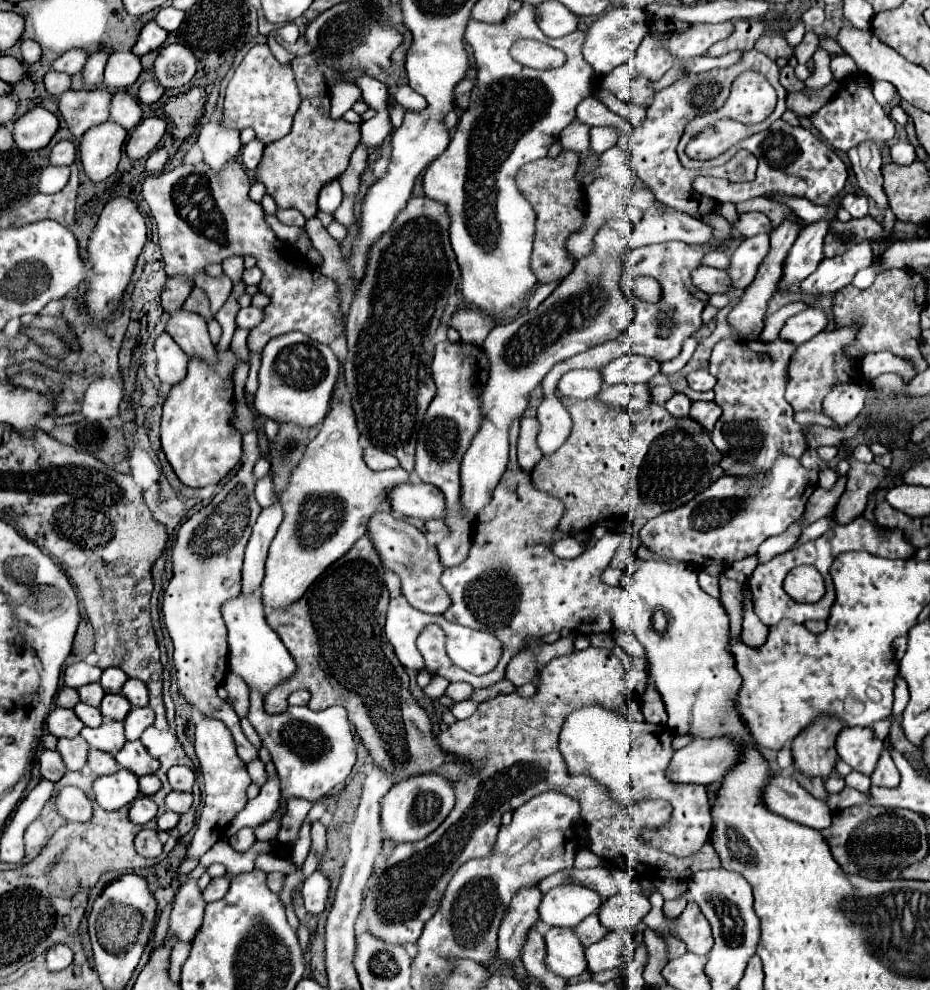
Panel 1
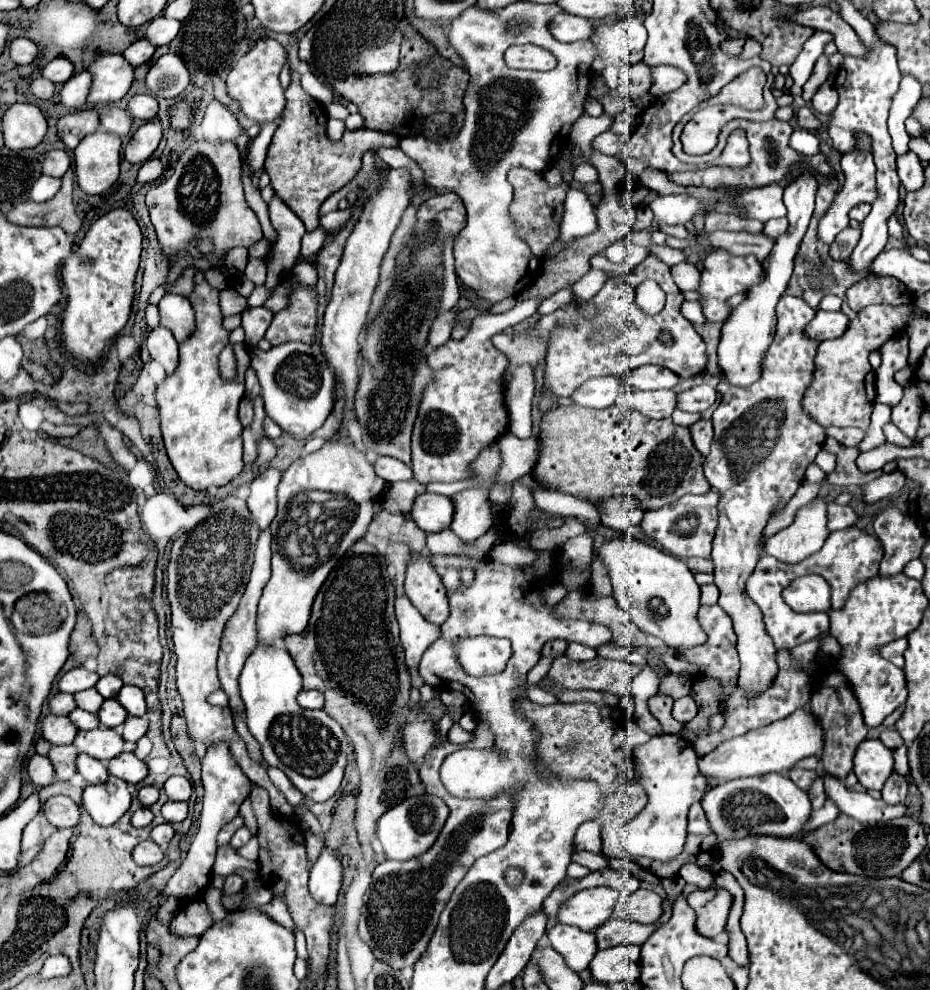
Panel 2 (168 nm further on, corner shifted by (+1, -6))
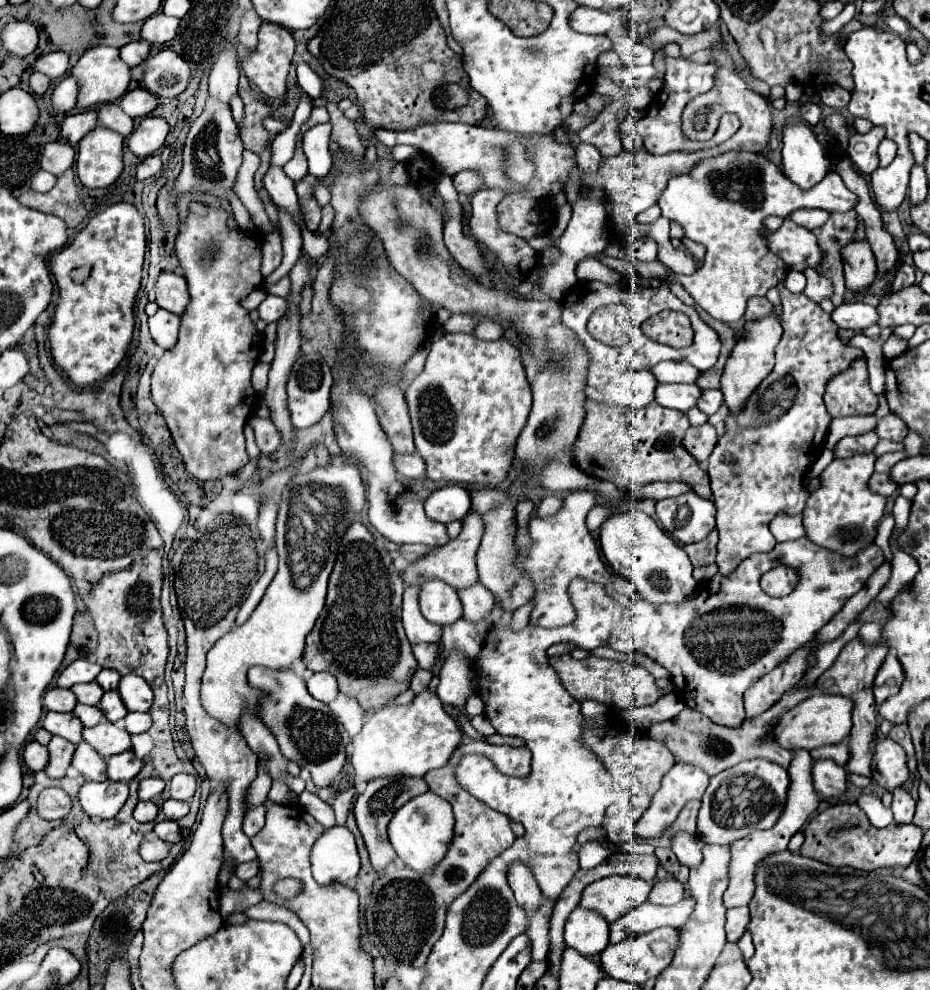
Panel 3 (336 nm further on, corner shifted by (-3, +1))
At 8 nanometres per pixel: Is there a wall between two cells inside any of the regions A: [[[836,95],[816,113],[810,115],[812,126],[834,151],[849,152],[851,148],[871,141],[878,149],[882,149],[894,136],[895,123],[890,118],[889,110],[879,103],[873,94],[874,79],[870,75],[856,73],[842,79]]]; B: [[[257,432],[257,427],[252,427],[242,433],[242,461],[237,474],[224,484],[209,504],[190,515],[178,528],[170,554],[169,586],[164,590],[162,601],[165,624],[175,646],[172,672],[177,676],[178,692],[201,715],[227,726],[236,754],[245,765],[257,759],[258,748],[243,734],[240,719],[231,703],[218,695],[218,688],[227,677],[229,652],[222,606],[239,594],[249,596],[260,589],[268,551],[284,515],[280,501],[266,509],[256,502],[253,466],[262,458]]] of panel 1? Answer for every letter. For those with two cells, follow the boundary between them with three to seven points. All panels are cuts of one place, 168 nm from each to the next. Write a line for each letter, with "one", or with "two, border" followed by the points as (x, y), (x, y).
A: one
B: two, border (262, 509), (252, 525), (245, 547), (241, 566), (241, 593)

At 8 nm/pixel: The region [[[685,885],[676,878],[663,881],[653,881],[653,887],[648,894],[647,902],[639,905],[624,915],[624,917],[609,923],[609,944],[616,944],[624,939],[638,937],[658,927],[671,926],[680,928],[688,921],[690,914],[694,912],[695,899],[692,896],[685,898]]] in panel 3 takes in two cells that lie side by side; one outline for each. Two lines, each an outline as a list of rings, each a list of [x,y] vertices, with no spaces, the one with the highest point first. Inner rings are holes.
[[[676,878],[663,881],[653,881],[653,887],[648,894],[647,902],[653,905],[669,906],[683,901],[685,885]]]
[[[688,896],[675,905],[660,906],[646,902],[632,909],[624,917],[609,923],[609,944],[638,937],[658,927],[680,928],[694,912],[695,899]]]

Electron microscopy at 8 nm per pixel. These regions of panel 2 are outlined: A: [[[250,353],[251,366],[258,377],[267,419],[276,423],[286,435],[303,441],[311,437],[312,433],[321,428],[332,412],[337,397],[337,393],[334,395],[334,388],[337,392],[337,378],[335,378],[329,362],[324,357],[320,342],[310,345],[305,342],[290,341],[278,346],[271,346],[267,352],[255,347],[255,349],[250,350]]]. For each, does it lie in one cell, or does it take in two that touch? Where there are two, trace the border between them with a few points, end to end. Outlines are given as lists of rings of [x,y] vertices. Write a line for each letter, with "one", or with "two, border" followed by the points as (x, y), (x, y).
A: one

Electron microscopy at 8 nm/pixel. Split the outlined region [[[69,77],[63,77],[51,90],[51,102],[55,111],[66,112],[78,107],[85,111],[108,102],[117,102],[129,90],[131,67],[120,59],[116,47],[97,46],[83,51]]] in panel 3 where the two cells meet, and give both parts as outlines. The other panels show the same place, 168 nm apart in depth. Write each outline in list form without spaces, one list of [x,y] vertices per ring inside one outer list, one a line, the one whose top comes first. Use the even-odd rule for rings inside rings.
[[[97,46],[83,51],[76,65],[71,68],[70,76],[78,82],[77,107],[83,111],[94,109],[108,102],[117,102],[129,90],[131,67],[120,59],[116,47]]]
[[[63,77],[51,90],[51,102],[55,111],[66,112],[77,107],[78,82],[74,77]]]

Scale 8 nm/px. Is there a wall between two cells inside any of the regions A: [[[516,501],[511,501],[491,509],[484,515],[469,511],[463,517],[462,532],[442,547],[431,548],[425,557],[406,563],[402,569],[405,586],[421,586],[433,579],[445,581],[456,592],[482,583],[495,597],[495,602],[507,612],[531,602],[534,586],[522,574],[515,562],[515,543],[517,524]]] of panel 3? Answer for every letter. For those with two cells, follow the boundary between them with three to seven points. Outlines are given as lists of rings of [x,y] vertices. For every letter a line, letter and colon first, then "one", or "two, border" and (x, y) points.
A: two, border (481, 516), (483, 535), (475, 554), (479, 581)

